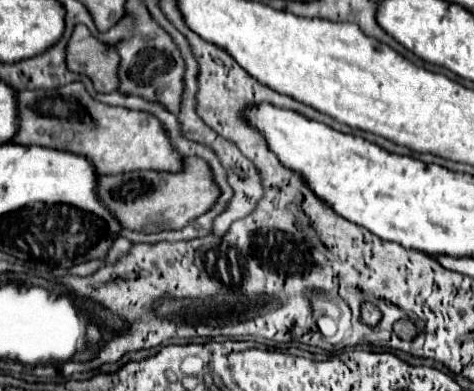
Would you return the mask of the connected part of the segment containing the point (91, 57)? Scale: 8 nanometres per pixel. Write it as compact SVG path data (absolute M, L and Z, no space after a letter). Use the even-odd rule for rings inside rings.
M77 25L67 47L67 67L91 77L99 93L111 93L119 85L119 53L101 43L85 25Z

